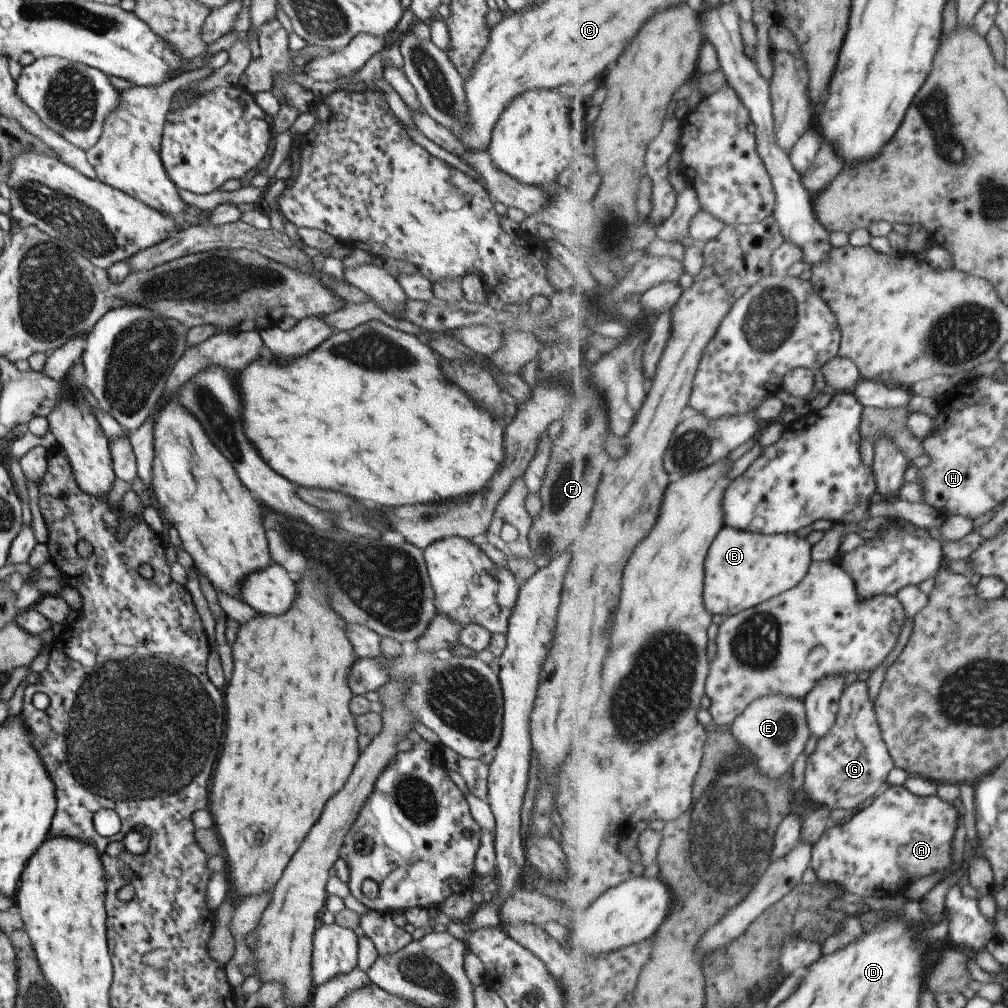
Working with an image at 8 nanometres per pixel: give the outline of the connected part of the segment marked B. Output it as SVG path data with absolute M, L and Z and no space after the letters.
M725 525L706 560L705 608L712 614L730 617L795 588L812 566L811 546L796 533L765 535Z

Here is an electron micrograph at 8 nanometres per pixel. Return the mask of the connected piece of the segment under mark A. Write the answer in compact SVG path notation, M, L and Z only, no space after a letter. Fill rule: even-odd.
M905 784L893 785L849 821L831 826L823 834L812 848L811 868L819 880L837 883L854 898L881 898L883 880L885 896L899 896L899 892L907 890L917 878L937 874L953 866L953 836L959 826L959 808L958 802L945 802L937 795L917 796Z

